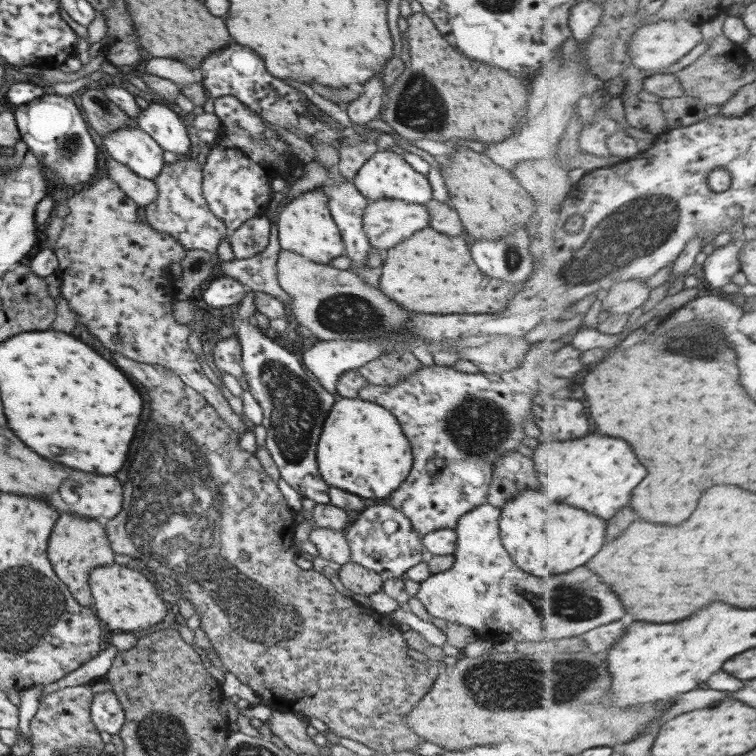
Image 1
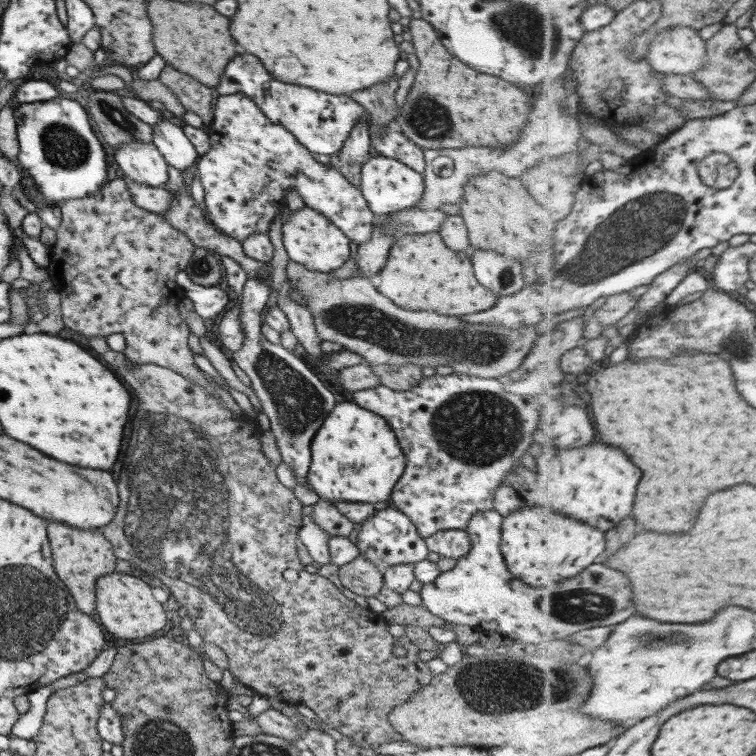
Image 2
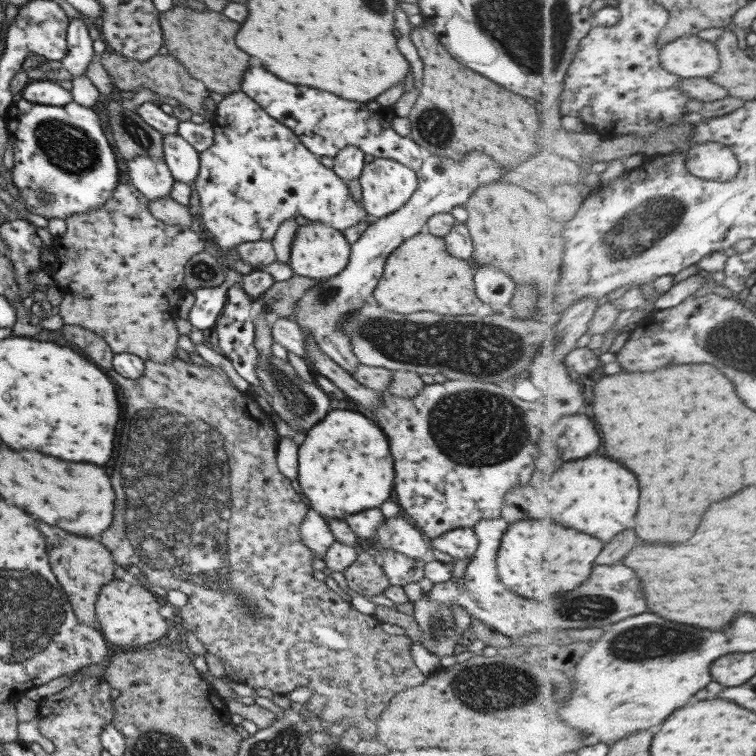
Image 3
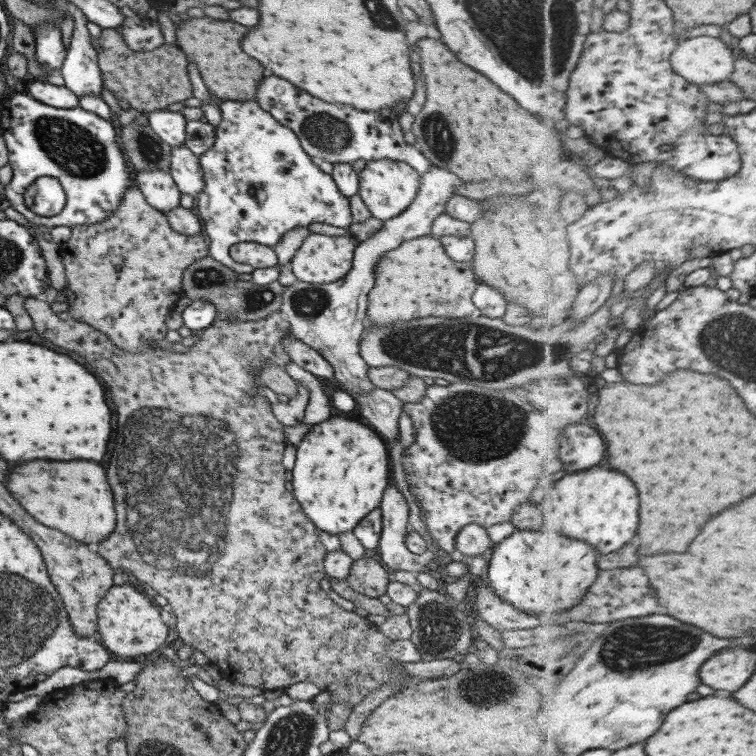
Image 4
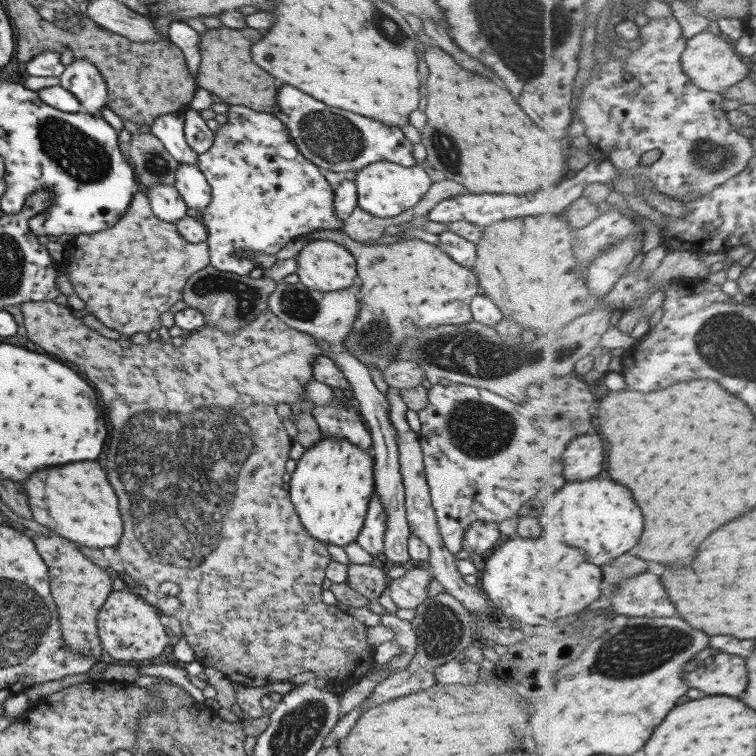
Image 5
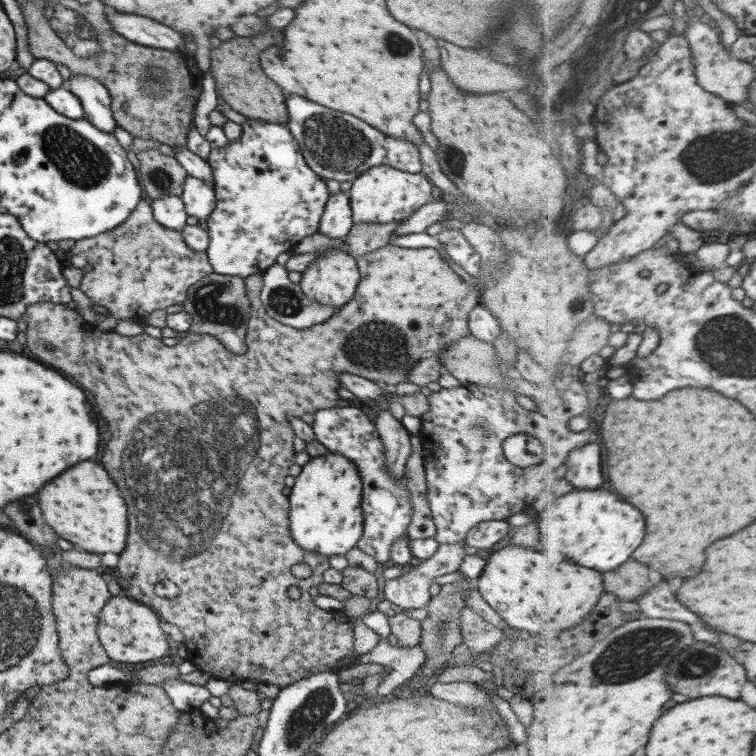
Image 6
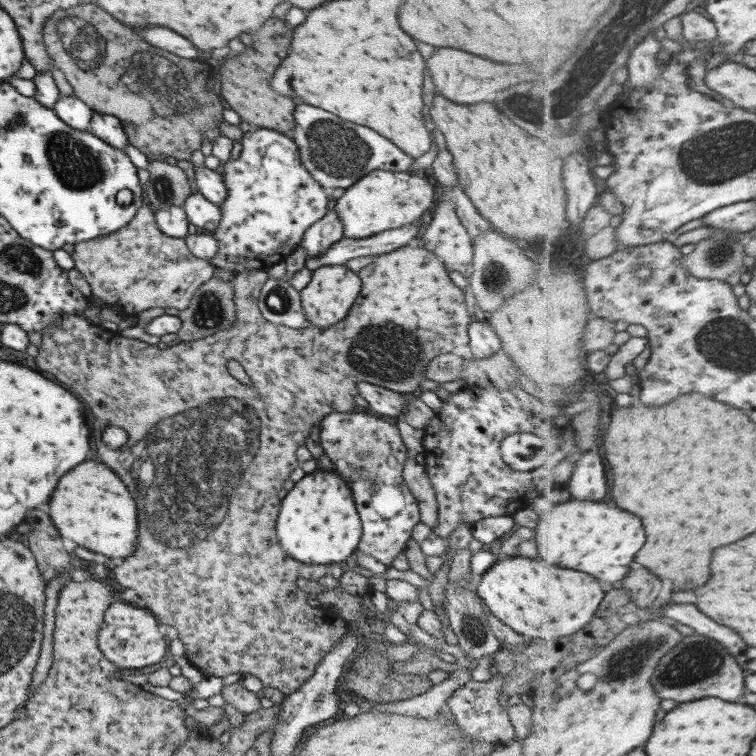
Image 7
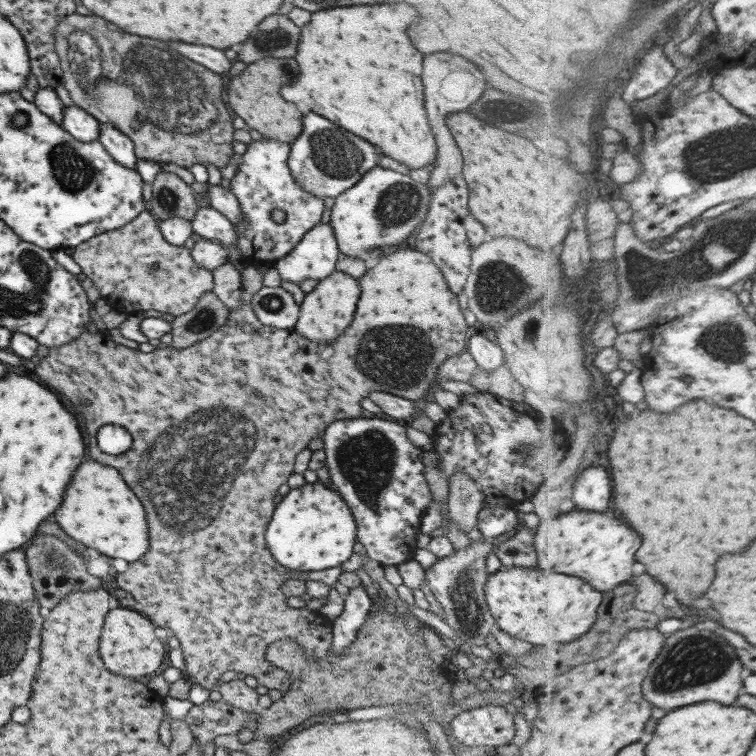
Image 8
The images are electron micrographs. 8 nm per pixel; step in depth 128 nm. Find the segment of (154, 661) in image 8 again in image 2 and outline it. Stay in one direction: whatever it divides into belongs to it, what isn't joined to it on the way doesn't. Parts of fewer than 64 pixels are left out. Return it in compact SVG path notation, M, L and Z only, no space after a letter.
M113 572L98 576L94 582L95 615L98 621L116 640L128 643L151 636L165 624L165 607L151 595L151 587L139 577Z

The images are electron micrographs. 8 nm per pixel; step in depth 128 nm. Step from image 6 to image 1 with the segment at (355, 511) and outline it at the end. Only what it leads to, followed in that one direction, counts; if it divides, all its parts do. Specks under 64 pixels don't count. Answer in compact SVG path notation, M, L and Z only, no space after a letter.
M336 398L331 405L315 446L315 466L323 484L361 499L389 497L411 471L411 448L394 414L374 402Z

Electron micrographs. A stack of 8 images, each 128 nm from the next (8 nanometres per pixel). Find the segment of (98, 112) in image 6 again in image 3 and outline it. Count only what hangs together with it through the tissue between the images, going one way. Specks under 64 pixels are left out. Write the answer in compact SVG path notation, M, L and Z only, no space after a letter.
M71 18L66 26L66 55L60 60L62 67L71 77L85 76L86 66L97 54L93 52L93 41L87 35L87 24L83 20Z

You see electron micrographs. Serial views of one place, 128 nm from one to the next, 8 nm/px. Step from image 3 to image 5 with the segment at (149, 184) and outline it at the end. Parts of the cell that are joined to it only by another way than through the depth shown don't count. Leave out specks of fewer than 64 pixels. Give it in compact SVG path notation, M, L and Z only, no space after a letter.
M156 184L144 187L152 214L163 222L175 224L187 212L182 196L173 185Z

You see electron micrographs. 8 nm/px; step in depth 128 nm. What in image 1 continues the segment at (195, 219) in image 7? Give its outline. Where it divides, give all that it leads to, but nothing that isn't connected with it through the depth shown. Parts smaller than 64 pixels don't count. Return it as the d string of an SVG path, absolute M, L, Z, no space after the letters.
M149 103L135 116L136 126L146 132L161 148L173 152L177 157L185 157L189 151L189 136L179 115L171 105Z

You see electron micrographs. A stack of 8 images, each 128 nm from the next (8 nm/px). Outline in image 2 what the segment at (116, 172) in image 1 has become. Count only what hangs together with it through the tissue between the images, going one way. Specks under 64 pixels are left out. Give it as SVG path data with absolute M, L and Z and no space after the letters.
M127 175L122 176L135 206L148 210L151 214L161 216L170 205L170 193L164 187L152 187L146 184L139 184L131 180Z

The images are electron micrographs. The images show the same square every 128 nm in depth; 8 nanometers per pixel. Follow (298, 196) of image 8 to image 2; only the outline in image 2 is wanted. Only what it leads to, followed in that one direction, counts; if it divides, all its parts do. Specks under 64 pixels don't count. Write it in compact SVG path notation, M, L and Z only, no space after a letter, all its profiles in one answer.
M241 93L219 95L213 104L212 119L207 126L210 147L196 161L195 172L199 174L209 221L223 234L239 242L252 232L266 234L275 215L281 214L285 209L283 190L291 188L299 193L305 205L323 214L323 217L335 225L353 244L367 242L376 217L369 210L360 190L343 178L337 168L332 169L315 161L290 132L269 122L248 96Z

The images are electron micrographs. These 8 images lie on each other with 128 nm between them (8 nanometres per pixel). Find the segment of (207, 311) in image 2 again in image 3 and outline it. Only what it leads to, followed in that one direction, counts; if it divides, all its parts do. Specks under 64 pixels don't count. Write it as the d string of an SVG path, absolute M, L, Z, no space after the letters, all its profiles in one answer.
M227 269L223 282L219 286L191 290L193 305L188 313L188 321L193 329L205 330L205 328L214 326L224 307L226 290L233 284L239 283L241 279L241 274L232 269Z

